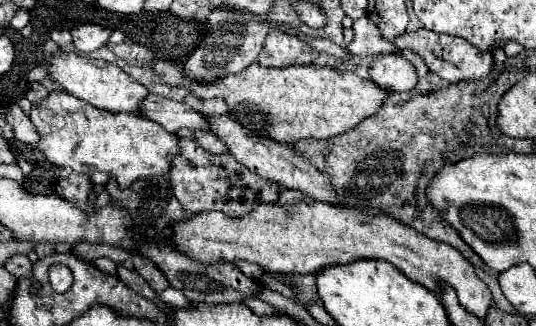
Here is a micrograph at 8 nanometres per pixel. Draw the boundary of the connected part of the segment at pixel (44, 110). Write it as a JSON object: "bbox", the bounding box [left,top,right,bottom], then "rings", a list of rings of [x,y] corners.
{"bbox":[29,90,179,188],"rings":[[[61,90],[51,92],[39,106],[31,110],[29,118],[41,136],[39,150],[47,156],[51,164],[61,166],[61,168],[71,168],[77,174],[91,174],[95,170],[107,172],[115,176],[119,188],[127,188],[139,178],[167,174],[171,166],[169,158],[179,152],[179,138],[163,130],[157,122],[151,122],[141,116],[131,116],[131,114],[111,114],[109,110],[95,110],[95,106]]]}

